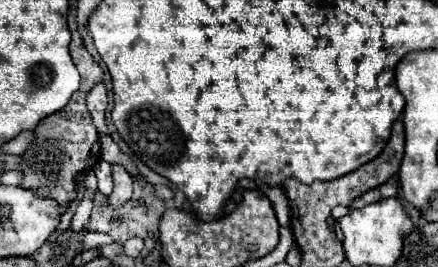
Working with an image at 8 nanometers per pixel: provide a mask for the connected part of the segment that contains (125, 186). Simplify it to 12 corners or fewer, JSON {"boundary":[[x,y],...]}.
{"boundary":[[112,164],[110,204],[120,208],[132,198],[132,176]]}

